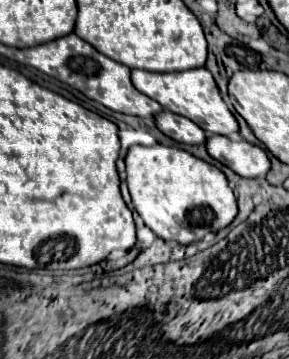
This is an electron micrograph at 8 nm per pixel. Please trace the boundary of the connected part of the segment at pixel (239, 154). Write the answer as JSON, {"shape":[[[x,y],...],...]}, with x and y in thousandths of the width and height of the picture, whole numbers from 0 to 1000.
{"shape":[[[720,379],[713,384],[720,429],[761,457],[789,462],[844,496],[920,490],[934,474],[927,429],[851,390],[796,390],[782,379]]]}

